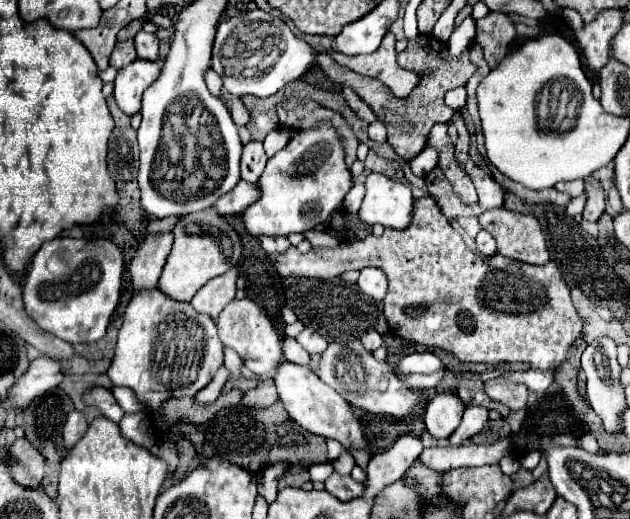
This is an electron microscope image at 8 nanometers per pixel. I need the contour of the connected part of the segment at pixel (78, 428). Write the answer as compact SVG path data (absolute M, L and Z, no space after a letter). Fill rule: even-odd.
M70 412L68 418L66 418L66 424L64 424L64 430L62 430L62 444L66 450L74 448L74 444L84 436L88 428L88 422L84 420L84 416L80 412Z

